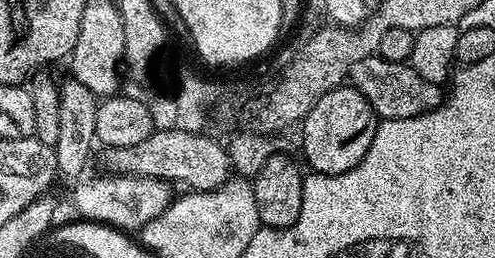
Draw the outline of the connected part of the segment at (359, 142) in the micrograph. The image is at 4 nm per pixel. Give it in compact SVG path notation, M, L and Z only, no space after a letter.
M343 86L328 90L328 94L324 94L324 98L320 98L312 110L308 110L305 120L300 124L302 152L311 164L309 167L329 176L352 170L364 158L364 154L368 154L379 123L380 117L374 113L358 88Z

